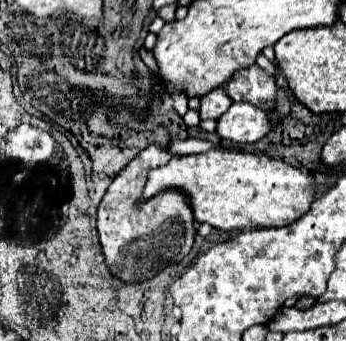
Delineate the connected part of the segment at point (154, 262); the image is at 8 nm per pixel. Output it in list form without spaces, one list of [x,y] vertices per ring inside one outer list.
[[[149,145],[115,177],[99,203],[97,231],[103,245],[103,255],[111,273],[125,283],[151,279],[161,269],[179,263],[193,247],[197,229],[187,195],[181,195],[181,191],[161,191],[161,195],[141,203],[141,191],[149,169],[169,163],[173,157],[175,153],[167,147]]]

